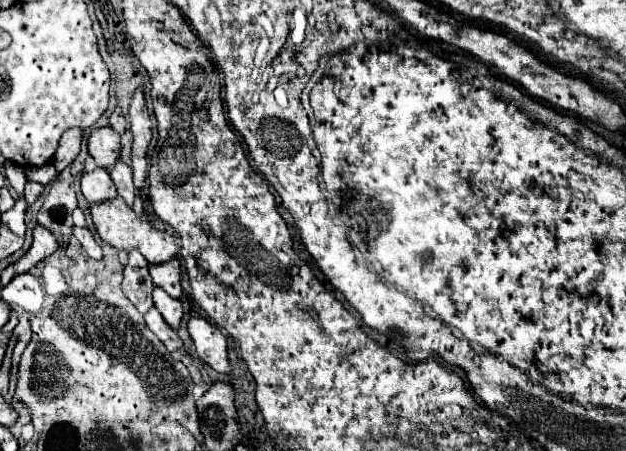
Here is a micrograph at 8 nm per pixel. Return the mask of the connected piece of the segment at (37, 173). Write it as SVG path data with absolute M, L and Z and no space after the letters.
M46 164L46 166L32 166L32 170L26 170L26 178L32 180L32 182L40 182L40 184L48 184L54 176L56 176L56 168L52 164Z

